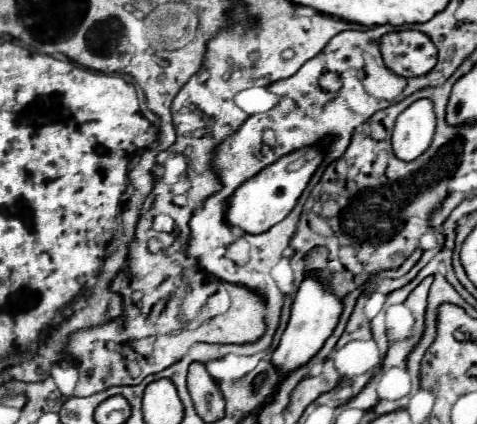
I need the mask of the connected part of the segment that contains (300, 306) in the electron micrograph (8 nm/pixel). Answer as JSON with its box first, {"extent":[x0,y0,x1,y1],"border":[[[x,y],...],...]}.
{"extent":[271,275,343,377],"border":[[[309,275],[303,279],[303,283],[295,295],[295,303],[291,307],[289,325],[281,337],[279,347],[275,349],[275,353],[271,357],[271,363],[277,367],[281,377],[287,377],[295,369],[307,365],[317,355],[317,351],[323,347],[323,343],[329,339],[329,335],[337,327],[341,313],[343,313],[341,301],[329,293],[329,289],[321,277]]]}

